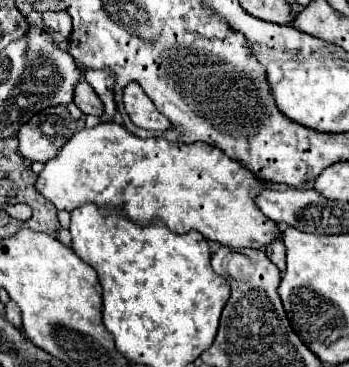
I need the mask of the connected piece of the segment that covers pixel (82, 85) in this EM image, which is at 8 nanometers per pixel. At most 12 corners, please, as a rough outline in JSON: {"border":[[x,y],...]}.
{"border":[[82,78],[74,88],[74,104],[84,114],[100,116],[104,106]]}

